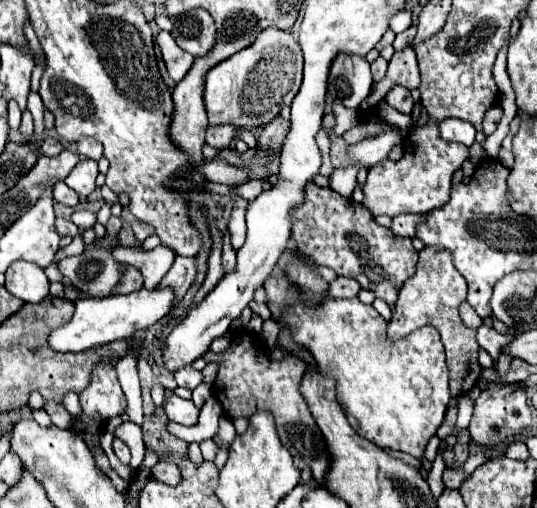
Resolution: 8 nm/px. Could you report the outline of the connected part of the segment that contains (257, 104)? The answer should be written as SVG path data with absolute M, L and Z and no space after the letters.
M274 27L264 29L256 41L218 63L206 75L206 111L210 125L238 125L244 129L256 129L272 121L280 109L296 97L302 83L302 49L290 31Z

